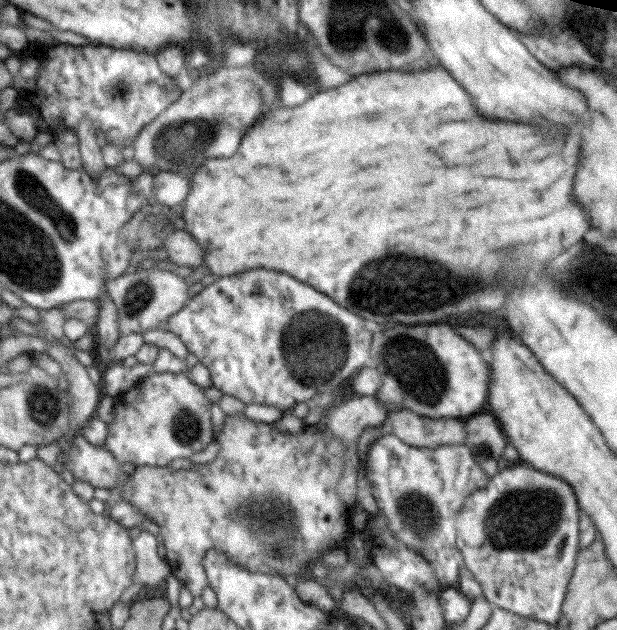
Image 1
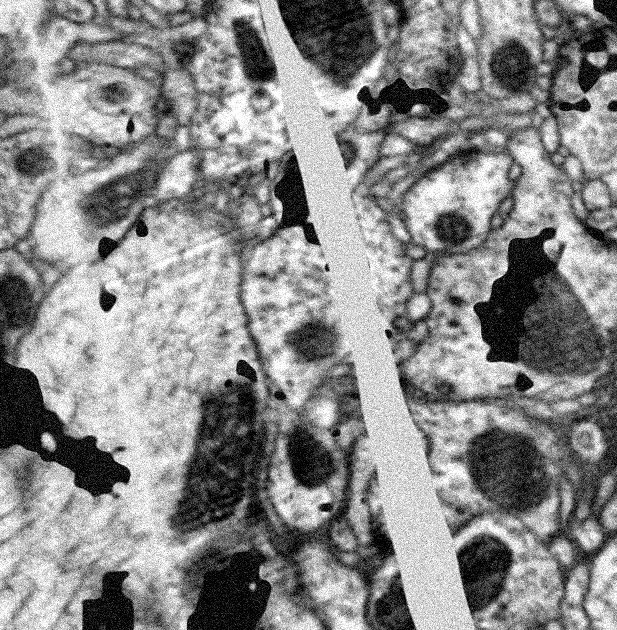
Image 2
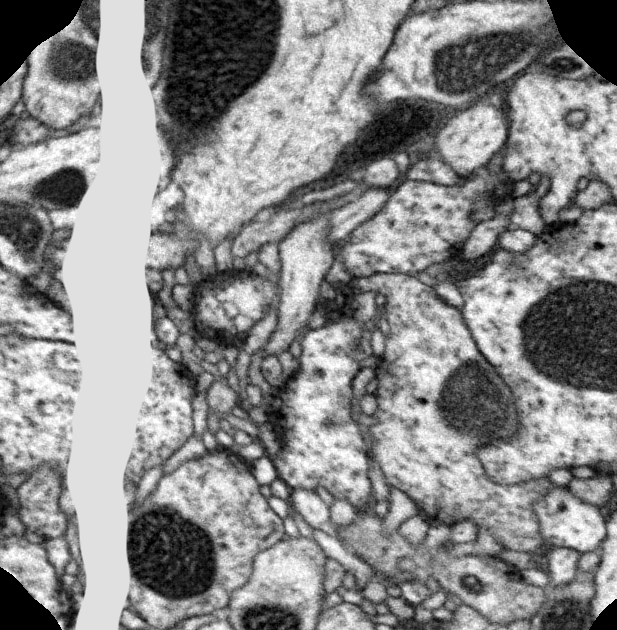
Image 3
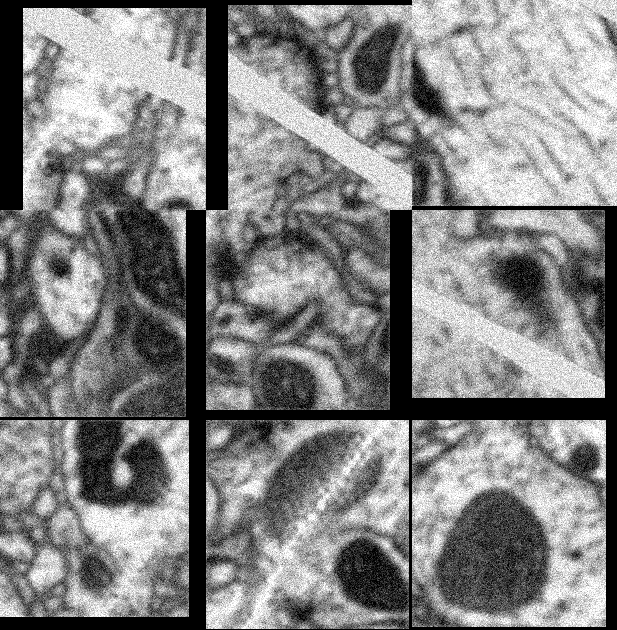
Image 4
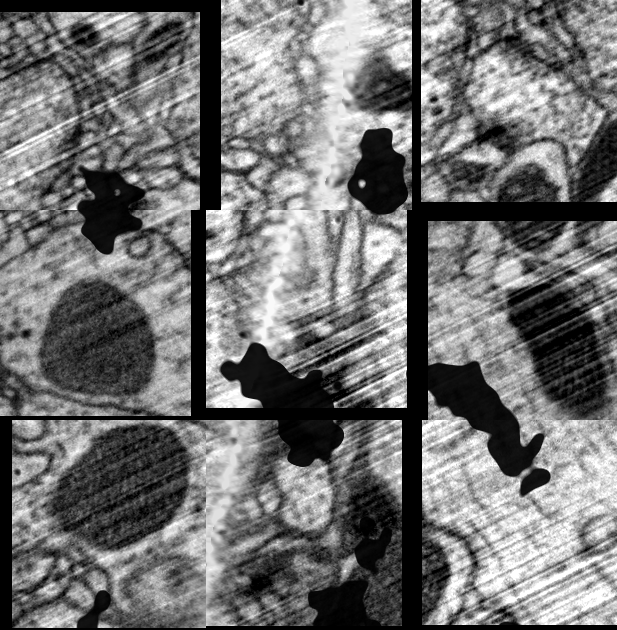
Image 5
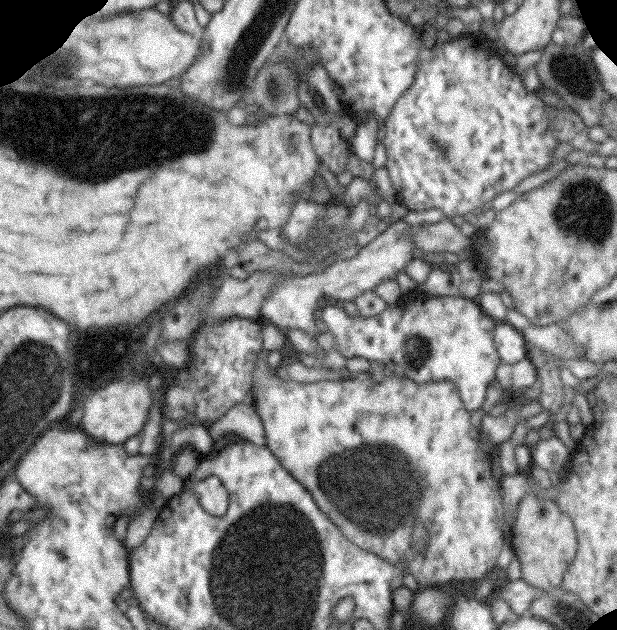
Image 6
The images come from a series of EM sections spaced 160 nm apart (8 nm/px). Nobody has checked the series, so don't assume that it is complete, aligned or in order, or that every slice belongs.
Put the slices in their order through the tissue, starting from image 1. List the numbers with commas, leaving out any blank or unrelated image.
1, 2, 4, 5, 6, 3

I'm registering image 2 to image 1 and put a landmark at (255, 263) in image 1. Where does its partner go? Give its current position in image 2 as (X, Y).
(243, 267)

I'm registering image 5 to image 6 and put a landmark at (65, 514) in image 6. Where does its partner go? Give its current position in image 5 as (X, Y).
(253, 608)

